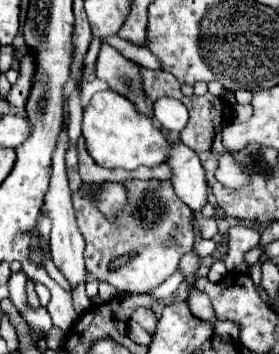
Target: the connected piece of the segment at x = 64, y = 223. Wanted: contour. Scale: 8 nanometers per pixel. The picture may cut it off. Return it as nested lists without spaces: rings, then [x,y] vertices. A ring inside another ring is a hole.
[[[65,113],[65,117],[63,117],[63,129],[57,137],[57,145],[55,145],[55,151],[53,151],[51,183],[49,183],[49,189],[47,189],[43,205],[41,205],[41,215],[51,219],[51,235],[49,237],[51,237],[53,263],[69,279],[71,287],[77,287],[85,279],[87,271],[85,271],[85,259],[83,259],[85,241],[83,241],[83,235],[79,233],[79,227],[77,227],[77,221],[75,221],[75,213],[73,213],[73,205],[71,205],[71,189],[69,189],[69,181],[67,181],[67,173],[65,173],[65,153],[69,149],[67,121],[69,121],[69,113]]]

